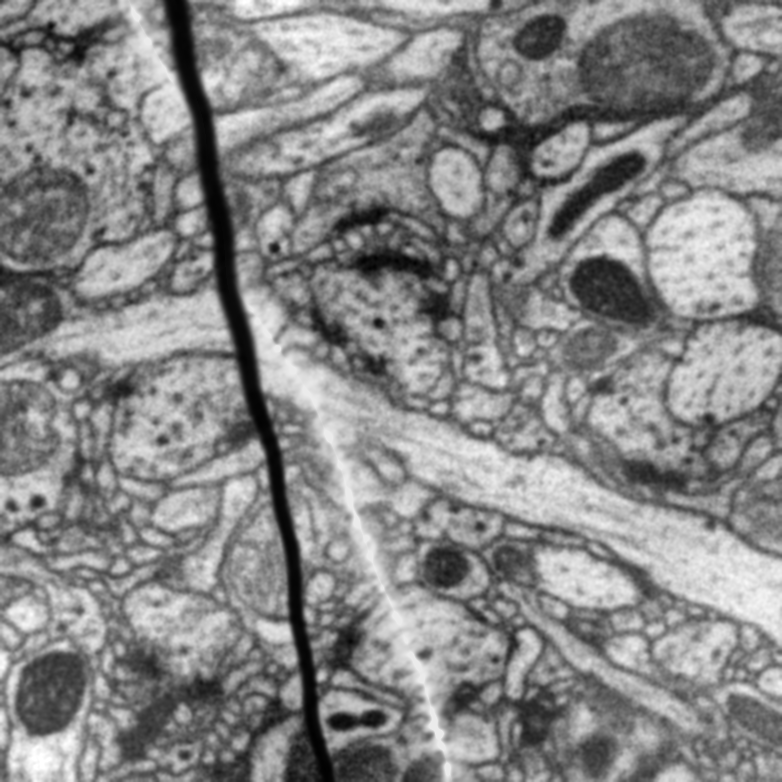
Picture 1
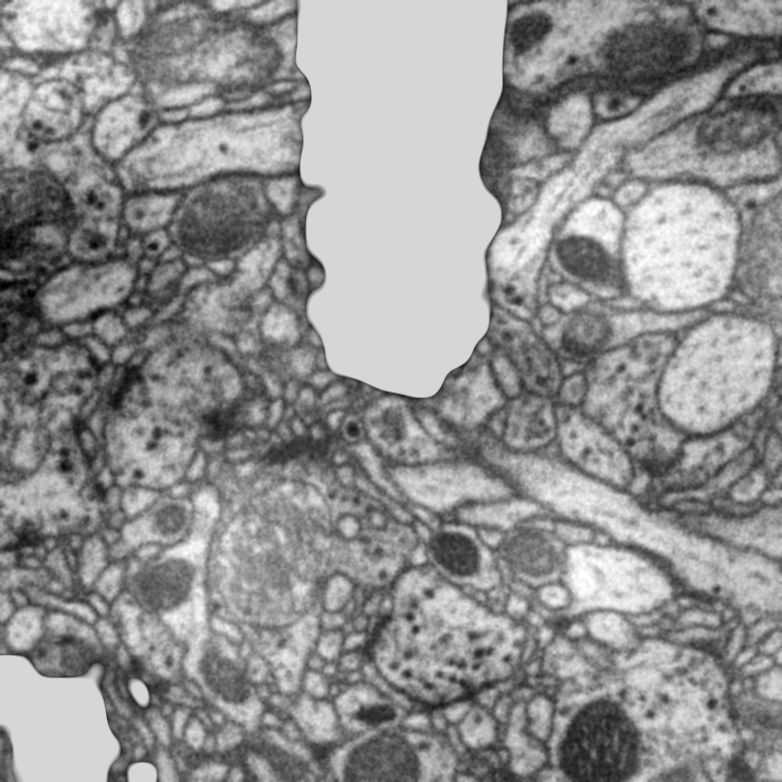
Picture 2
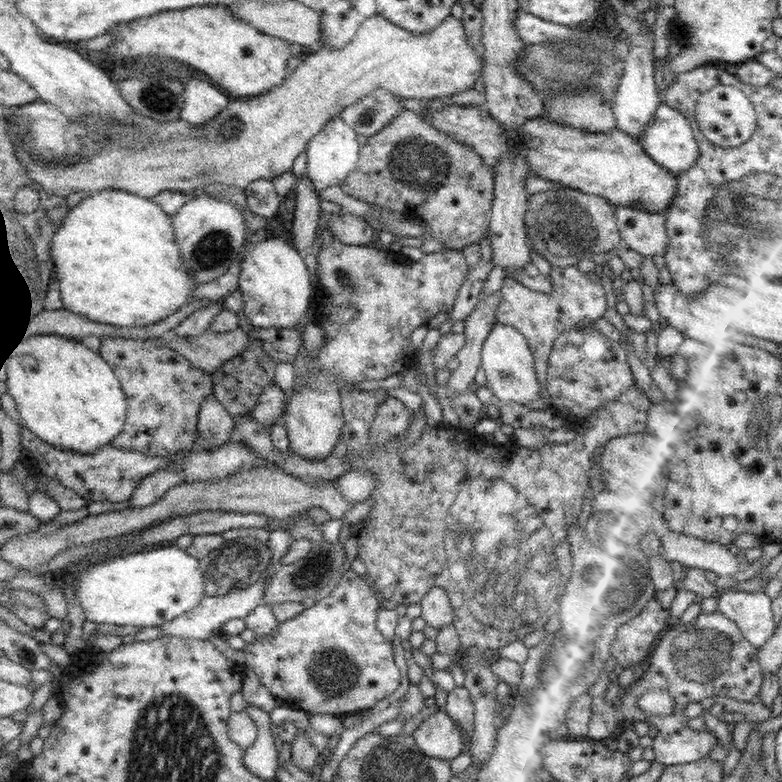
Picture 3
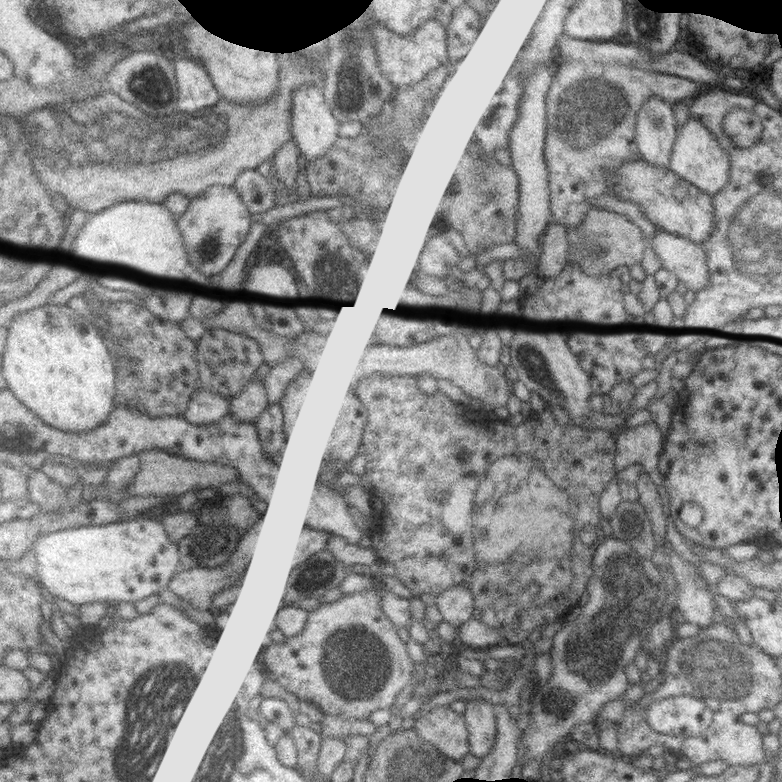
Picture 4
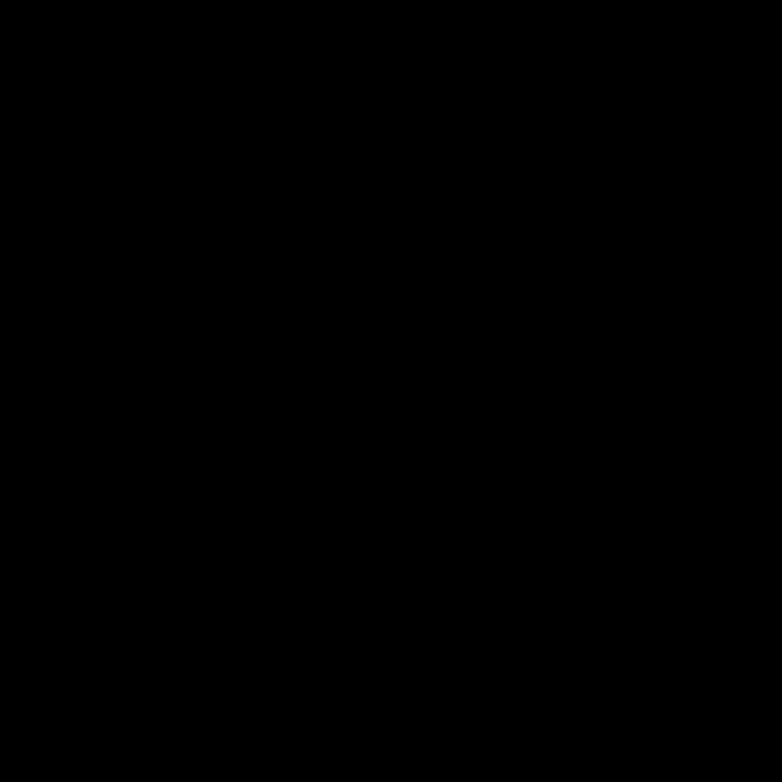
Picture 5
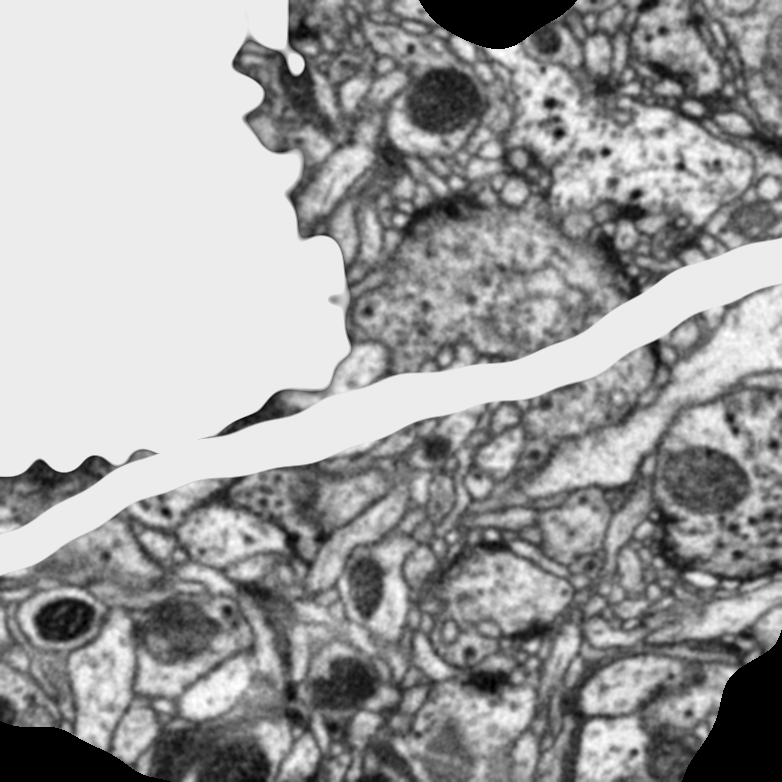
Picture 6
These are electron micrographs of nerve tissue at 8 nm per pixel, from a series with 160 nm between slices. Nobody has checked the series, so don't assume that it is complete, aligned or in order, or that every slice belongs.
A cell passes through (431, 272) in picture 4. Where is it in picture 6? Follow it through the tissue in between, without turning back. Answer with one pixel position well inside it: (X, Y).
(491, 581)

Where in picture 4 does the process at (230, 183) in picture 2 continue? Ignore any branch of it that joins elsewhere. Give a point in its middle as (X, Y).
(606, 242)

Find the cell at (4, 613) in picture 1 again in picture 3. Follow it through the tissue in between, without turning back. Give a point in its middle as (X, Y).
(752, 612)

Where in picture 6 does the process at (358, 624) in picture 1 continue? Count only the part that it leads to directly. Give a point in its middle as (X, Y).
(434, 119)

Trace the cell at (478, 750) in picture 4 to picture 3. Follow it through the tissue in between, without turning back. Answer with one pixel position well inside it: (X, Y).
(460, 707)

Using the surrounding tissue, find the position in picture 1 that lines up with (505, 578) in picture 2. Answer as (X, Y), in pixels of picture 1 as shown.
(495, 591)

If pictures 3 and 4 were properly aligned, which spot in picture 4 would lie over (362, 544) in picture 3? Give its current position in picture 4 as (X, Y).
(386, 534)

